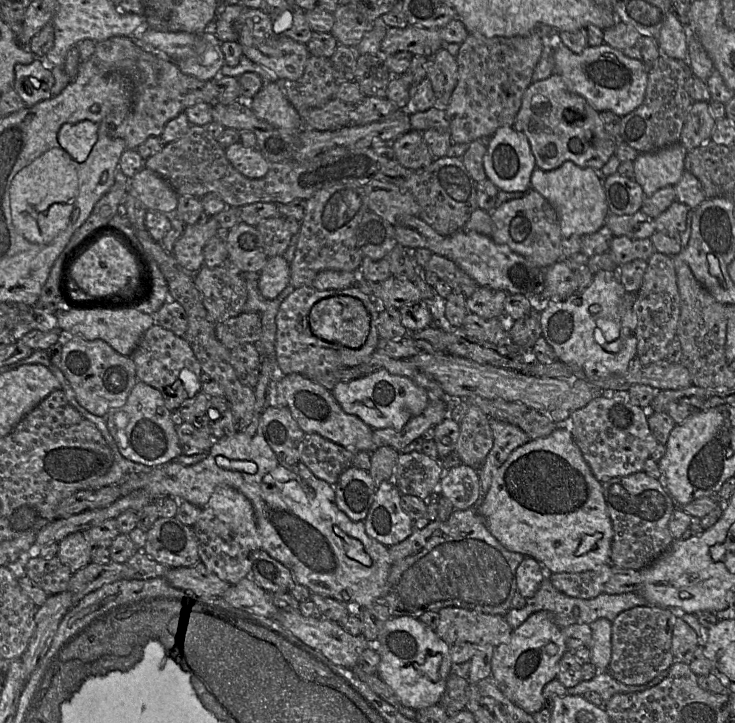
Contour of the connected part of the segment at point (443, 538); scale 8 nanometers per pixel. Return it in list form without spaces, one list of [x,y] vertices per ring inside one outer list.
[[[477,508],[454,510],[446,521],[431,521],[422,529],[388,548],[391,569],[387,592],[381,601],[388,607],[391,617],[419,618],[427,612],[446,607],[458,607],[480,613],[505,616],[512,609],[517,590],[516,571],[525,555],[506,549],[489,531],[485,519]]]

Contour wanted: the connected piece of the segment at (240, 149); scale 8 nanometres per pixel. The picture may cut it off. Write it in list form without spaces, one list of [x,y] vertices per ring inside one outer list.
[[[238,142],[224,151],[232,166],[248,178],[263,178],[270,169],[271,163],[257,147],[246,147]]]

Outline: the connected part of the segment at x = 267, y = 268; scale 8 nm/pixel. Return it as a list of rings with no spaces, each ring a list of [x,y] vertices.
[[[283,256],[268,258],[259,272],[259,291],[265,298],[275,299],[290,285],[290,277],[290,266]]]

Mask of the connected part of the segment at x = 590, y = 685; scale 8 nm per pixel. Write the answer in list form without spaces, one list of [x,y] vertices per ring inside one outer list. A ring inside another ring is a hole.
[[[598,672],[591,680],[582,680],[577,685],[567,688],[568,695],[582,695],[587,691],[599,693],[607,700],[617,693],[638,692],[658,684],[664,673],[644,685],[625,685],[616,680],[609,672]]]

